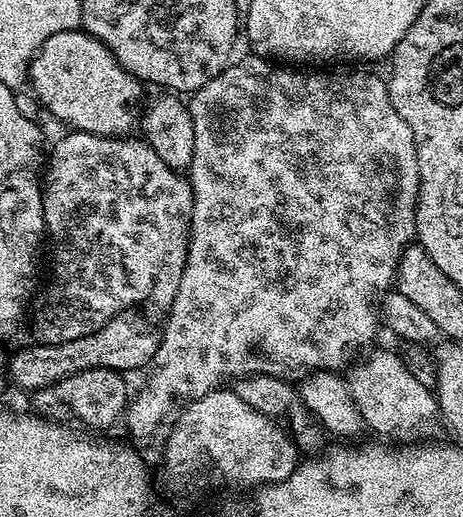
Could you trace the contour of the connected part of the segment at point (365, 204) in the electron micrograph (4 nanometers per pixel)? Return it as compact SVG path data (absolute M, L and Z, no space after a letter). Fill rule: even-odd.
M246 55L243 61L237 61L227 65L223 73L216 75L216 79L204 83L204 87L197 89L188 101L192 127L196 131L196 147L192 151L192 163L188 170L194 196L188 259L184 263L184 275L176 290L176 299L172 299L170 312L164 317L166 326L160 329L158 350L152 362L154 374L135 397L133 394L126 407L124 425L126 421L126 429L135 437L135 442L148 440L161 427L162 420L170 412L175 412L174 404L177 401L195 401L213 389L223 388L230 380L233 382L247 377L295 379L298 376L301 378L307 371L345 370L355 360L354 355L377 335L378 325L380 329L378 296L395 284L402 253L416 237L418 156L412 131L408 123L400 119L396 107L392 107L387 85L376 79L371 71L302 73L306 71L283 67L265 57L253 55Z

